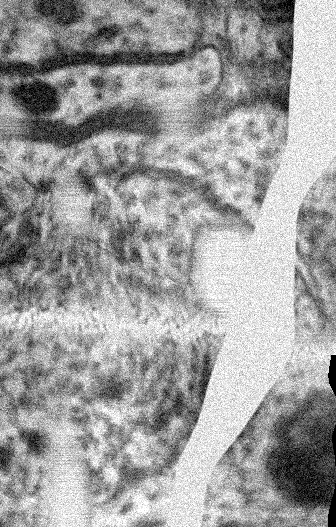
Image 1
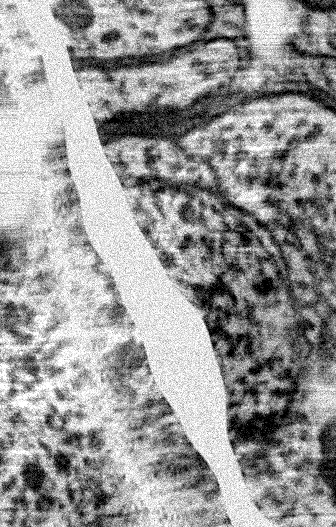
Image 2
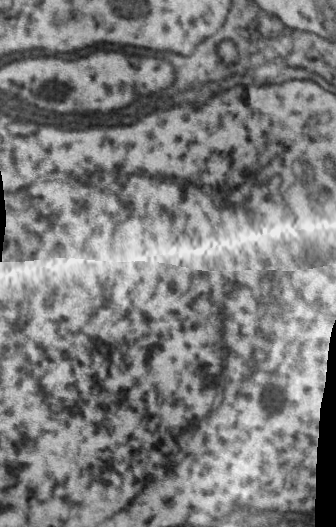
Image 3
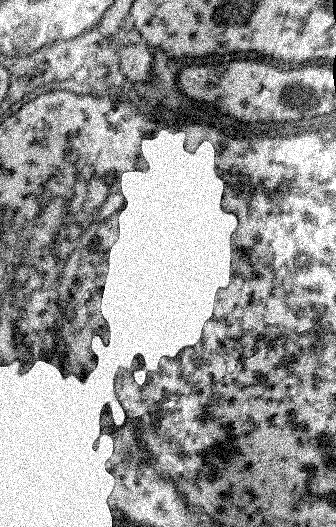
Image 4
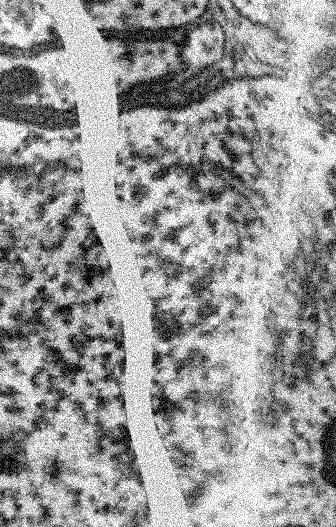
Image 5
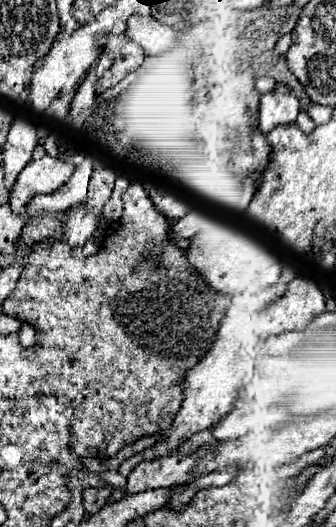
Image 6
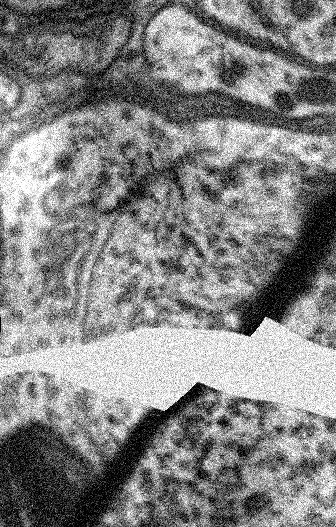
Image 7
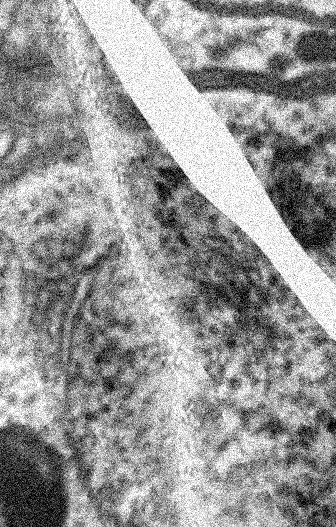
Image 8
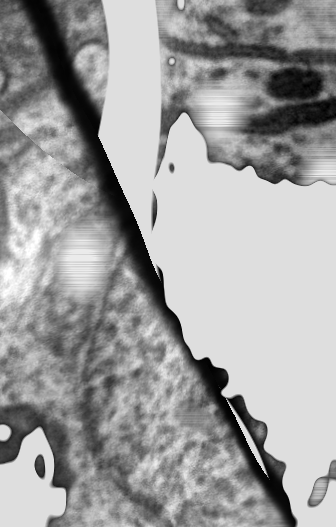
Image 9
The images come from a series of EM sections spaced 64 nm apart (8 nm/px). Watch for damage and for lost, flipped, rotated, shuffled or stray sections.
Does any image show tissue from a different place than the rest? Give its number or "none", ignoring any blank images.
6

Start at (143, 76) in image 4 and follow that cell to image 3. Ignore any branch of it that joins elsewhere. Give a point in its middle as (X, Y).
(226, 51)

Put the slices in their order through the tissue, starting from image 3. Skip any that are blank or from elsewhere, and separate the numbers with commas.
3, 4, 5, 2, 1, 9, 8, 7

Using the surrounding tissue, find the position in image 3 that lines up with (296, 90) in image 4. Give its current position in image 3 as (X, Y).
(60, 82)

